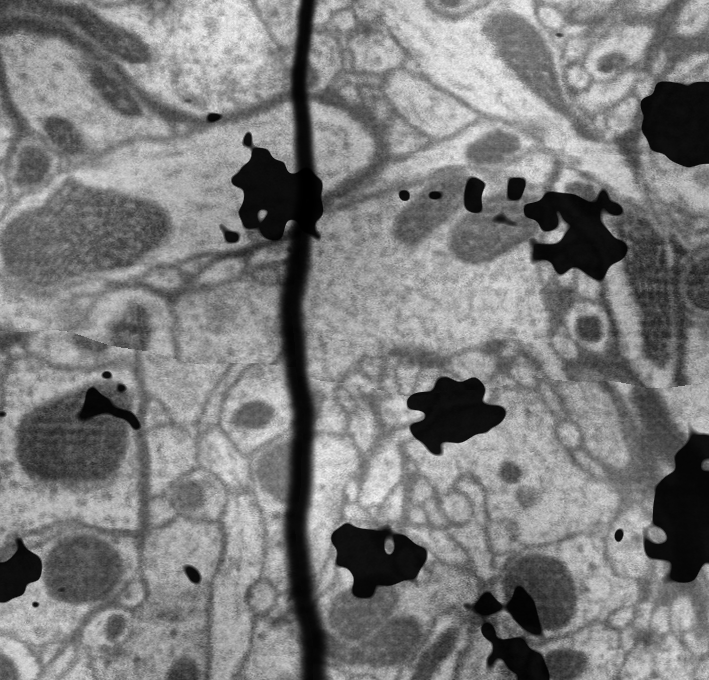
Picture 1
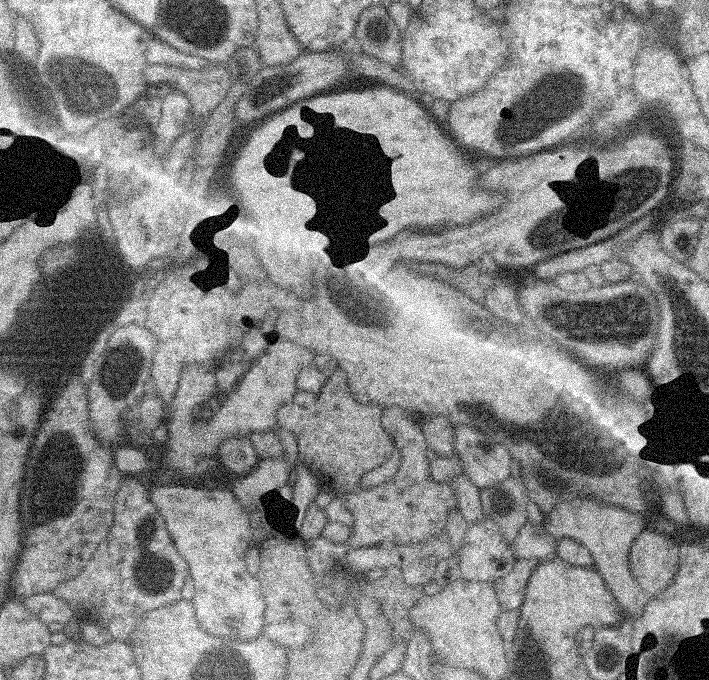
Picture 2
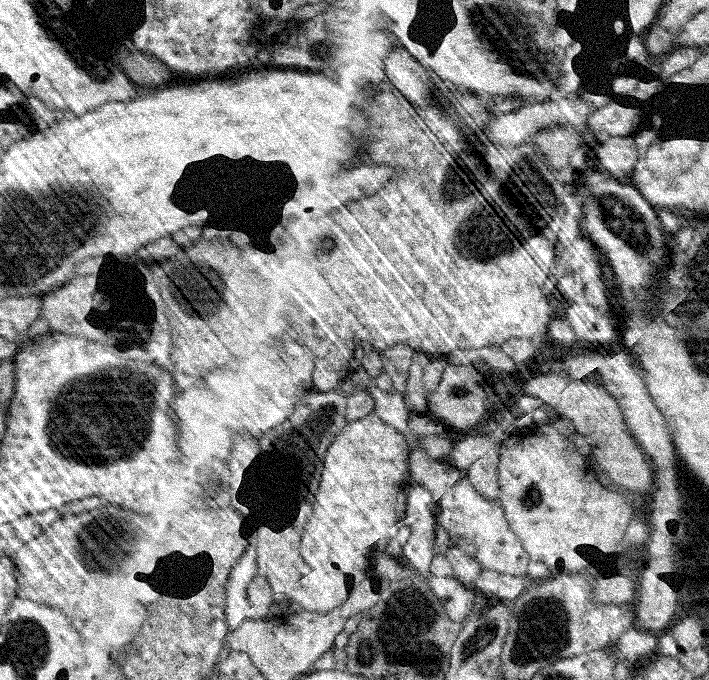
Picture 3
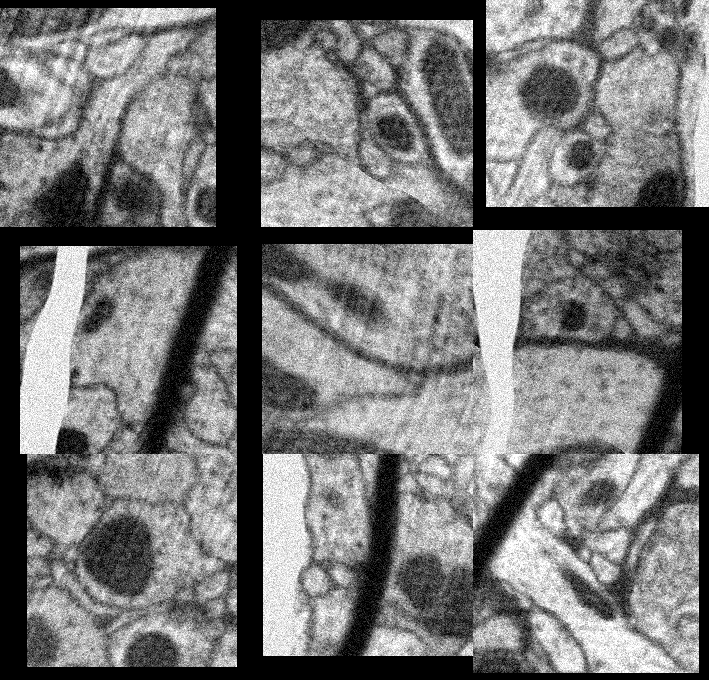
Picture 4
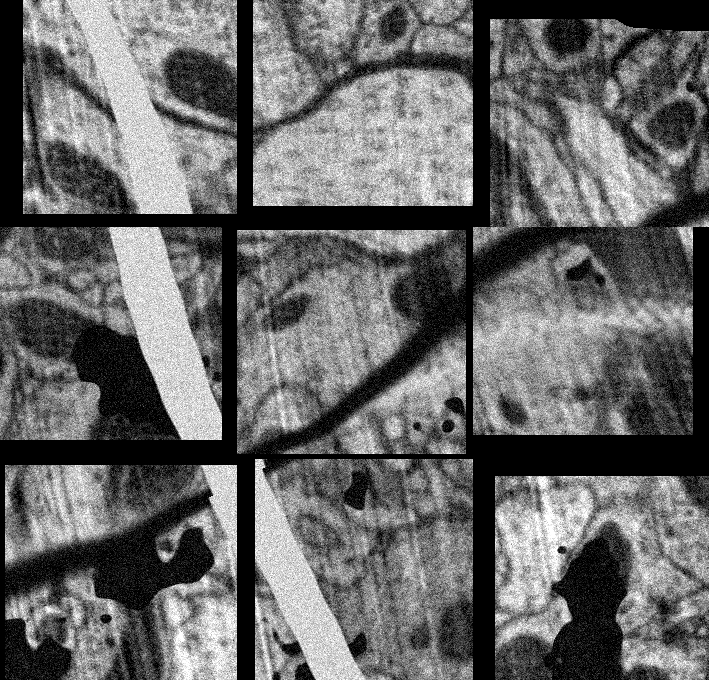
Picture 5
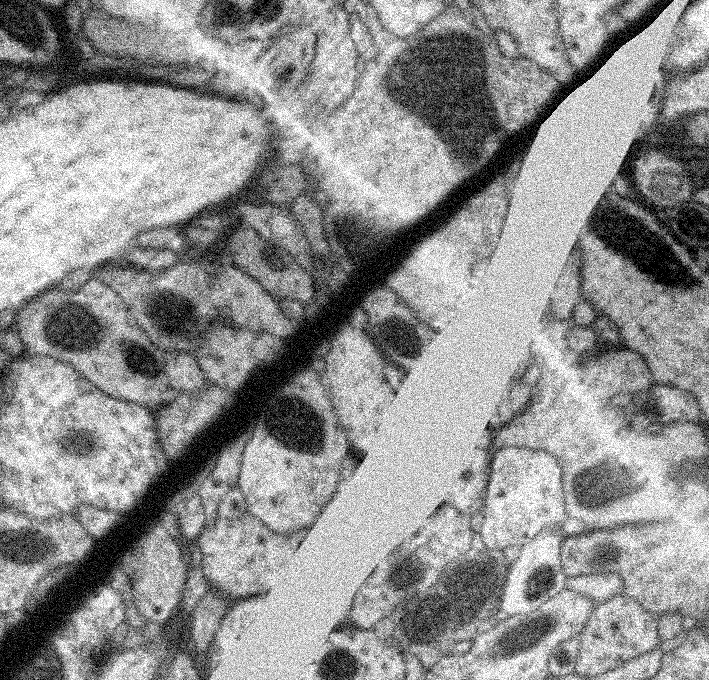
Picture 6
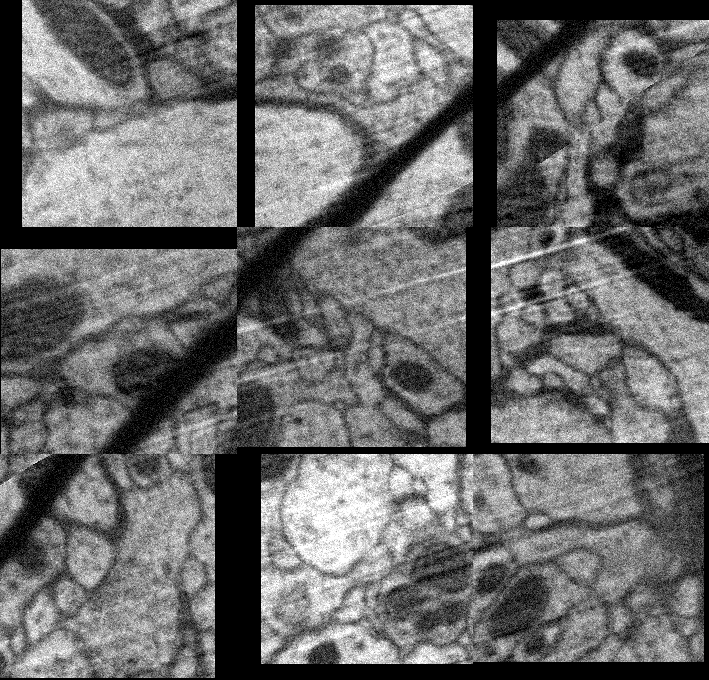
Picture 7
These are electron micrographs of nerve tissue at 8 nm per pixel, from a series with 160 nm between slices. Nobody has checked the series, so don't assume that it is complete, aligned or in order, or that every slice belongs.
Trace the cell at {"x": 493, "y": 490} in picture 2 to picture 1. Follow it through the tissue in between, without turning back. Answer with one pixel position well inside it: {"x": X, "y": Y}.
{"x": 234, "y": 330}

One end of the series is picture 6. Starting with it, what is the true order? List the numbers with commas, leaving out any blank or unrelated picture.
6, 7, 3, 1, 4, 5, 2

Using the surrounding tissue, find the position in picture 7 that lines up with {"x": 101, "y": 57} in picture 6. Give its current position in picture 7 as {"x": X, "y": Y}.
{"x": 172, "y": 69}

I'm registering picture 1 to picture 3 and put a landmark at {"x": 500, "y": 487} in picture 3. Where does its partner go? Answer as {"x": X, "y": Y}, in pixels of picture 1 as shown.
{"x": 484, "y": 462}

